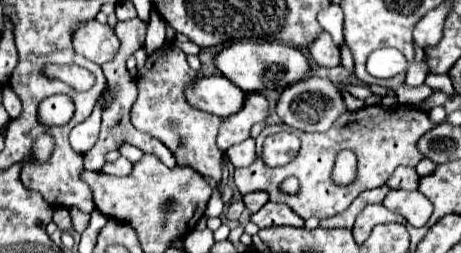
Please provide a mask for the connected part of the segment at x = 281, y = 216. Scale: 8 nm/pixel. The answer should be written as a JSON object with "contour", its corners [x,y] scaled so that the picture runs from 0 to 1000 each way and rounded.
{"contour":[[[581,798],[564,822],[564,838],[547,846],[542,870],[568,901],[568,893],[636,893],[653,901],[659,893],[659,870],[633,838],[620,806],[594,806],[594,798]]]}

